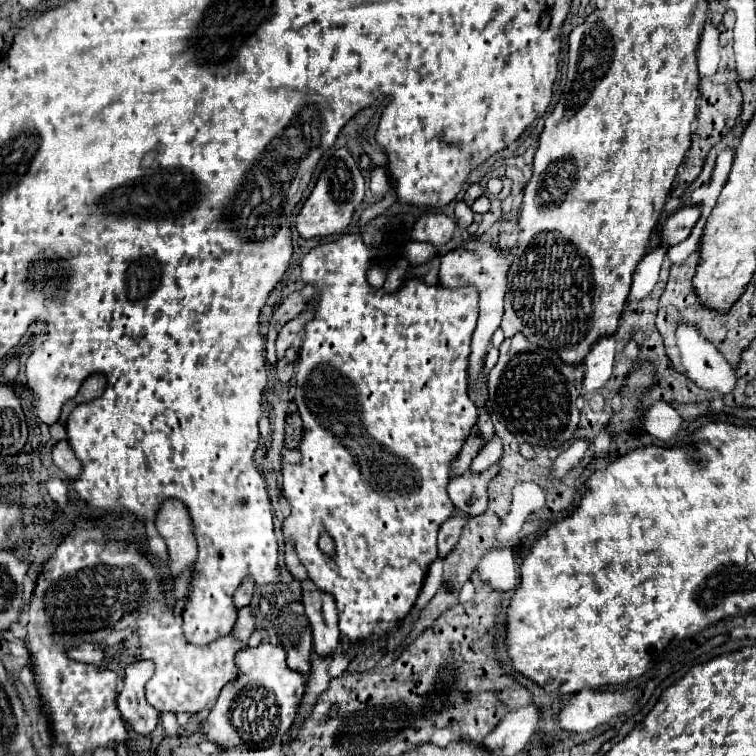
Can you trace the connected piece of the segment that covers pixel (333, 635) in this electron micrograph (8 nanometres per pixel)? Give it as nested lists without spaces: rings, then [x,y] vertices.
[[[309,579],[303,581],[301,587],[305,613],[313,629],[313,649],[317,655],[331,655],[333,651],[337,651],[339,645],[335,601],[331,595],[317,591]]]

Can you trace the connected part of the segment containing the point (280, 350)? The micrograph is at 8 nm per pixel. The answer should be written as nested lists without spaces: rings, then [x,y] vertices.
[[[289,325],[285,329],[281,329],[281,333],[277,337],[277,357],[283,357],[283,353],[289,349],[291,333],[293,333],[293,329],[289,329]]]

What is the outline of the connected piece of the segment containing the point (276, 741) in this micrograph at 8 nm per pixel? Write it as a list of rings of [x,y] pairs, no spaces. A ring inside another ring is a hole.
[[[271,643],[241,649],[235,655],[235,665],[239,675],[233,683],[227,683],[221,689],[215,707],[201,723],[203,735],[221,749],[279,747],[295,719],[295,709],[303,699],[307,679],[301,673],[291,671],[285,663],[285,651]]]

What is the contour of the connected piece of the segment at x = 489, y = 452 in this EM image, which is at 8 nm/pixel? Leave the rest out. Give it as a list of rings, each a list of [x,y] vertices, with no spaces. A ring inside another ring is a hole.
[[[495,437],[485,449],[481,449],[477,453],[477,457],[471,463],[471,471],[485,471],[485,469],[489,469],[499,457],[501,457],[501,441]]]

